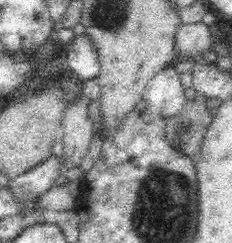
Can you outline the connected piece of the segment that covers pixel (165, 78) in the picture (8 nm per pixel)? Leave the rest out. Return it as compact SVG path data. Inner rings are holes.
M171 65L154 73L150 79L142 96L147 110L162 118L176 114L185 98L180 73Z

